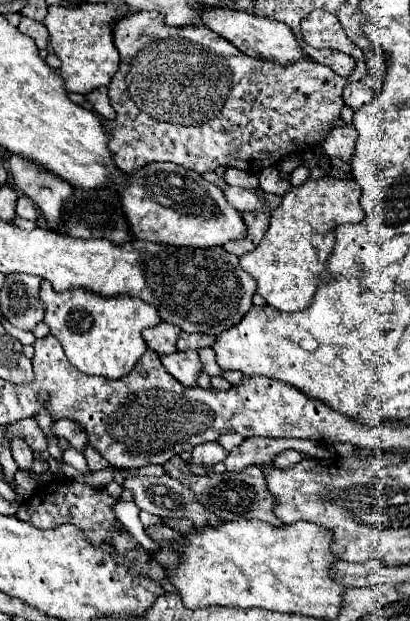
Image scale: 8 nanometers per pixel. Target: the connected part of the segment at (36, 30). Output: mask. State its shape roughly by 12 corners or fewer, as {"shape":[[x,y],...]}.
{"shape":[[22,16],[18,30],[46,48],[48,30],[44,24]]}

